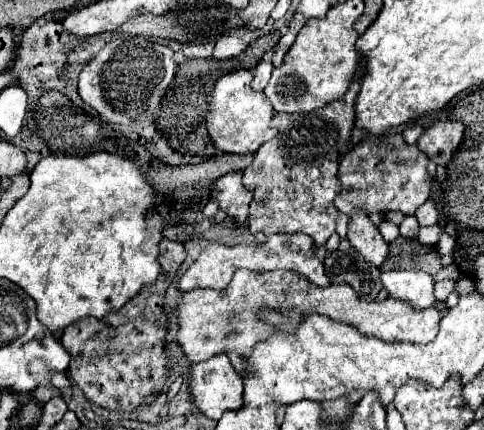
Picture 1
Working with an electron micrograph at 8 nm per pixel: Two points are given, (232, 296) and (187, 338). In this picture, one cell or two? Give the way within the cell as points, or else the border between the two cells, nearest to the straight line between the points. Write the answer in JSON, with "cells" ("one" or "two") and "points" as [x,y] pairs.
{"cells":"one","points":[[229,308],[197,325]]}

